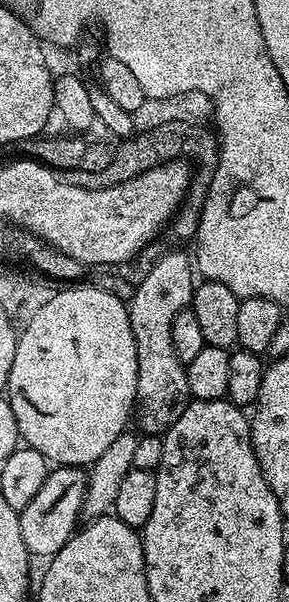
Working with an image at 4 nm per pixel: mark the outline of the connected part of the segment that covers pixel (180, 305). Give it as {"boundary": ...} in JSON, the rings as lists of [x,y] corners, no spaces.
{"boundary":[[[169,252],[154,261],[145,279],[136,285],[135,295],[129,298],[127,315],[132,324],[138,323],[133,325],[133,340],[137,344],[137,422],[139,418],[142,433],[147,436],[162,436],[192,401],[187,367],[177,360],[177,352],[173,352],[173,319],[177,312],[191,305],[193,276],[195,270],[190,257]]]}

